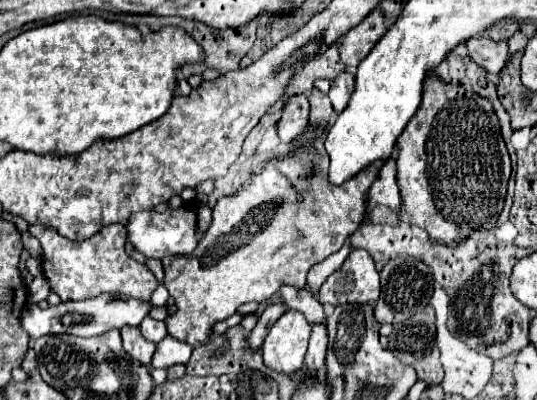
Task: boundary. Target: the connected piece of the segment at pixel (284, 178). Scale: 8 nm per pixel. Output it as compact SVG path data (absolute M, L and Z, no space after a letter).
M313 128L315 136L299 144L289 158L271 160L261 174L253 176L253 180L243 186L239 192L231 196L223 196L217 200L213 208L213 222L203 240L199 240L197 248L189 258L169 256L163 260L165 280L163 286L175 298L177 312L169 316L167 332L169 336L187 342L187 344L205 344L211 326L219 320L229 318L235 310L245 302L267 302L281 286L305 286L305 276L311 266L337 252L347 236L351 236L367 218L367 192L371 184L377 180L379 170L385 162L373 162L351 180L335 186L327 180L329 156L325 152L325 128Z

